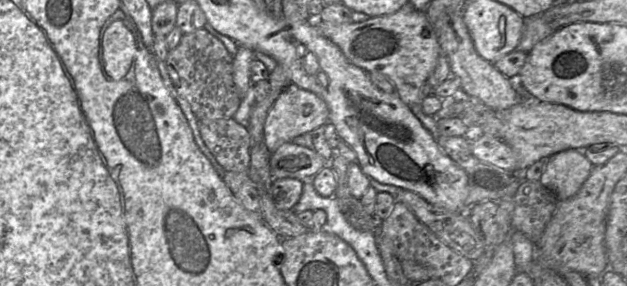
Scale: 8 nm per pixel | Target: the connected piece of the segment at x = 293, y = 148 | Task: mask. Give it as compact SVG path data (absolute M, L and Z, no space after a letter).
M293 142L282 144L270 155L270 173L273 180L296 178L309 180L328 162L313 148Z

